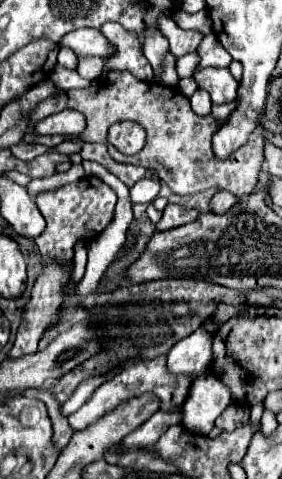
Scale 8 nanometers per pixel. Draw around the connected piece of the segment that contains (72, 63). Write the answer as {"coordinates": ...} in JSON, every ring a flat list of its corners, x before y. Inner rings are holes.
{"coordinates":[[61,47,61,49,59,49,57,63,59,63,61,67,65,67,65,69,71,69,71,71,75,71,75,67,77,67,77,55,75,55,71,49,65,49,65,47]]}

